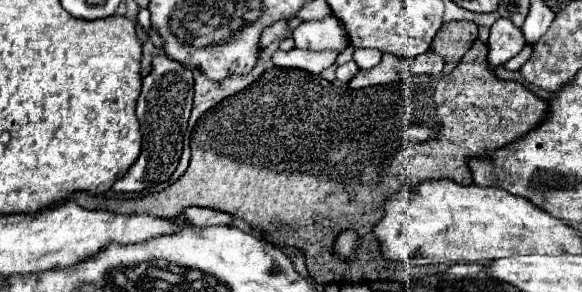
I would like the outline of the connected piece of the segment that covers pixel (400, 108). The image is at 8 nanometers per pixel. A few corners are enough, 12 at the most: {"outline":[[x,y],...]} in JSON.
{"outline":[[476,40],[446,74],[350,90],[262,48],[194,74],[192,160],[140,200],[224,210],[280,240],[364,242],[404,184],[546,102]]}

